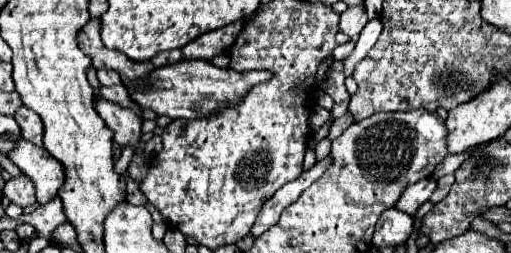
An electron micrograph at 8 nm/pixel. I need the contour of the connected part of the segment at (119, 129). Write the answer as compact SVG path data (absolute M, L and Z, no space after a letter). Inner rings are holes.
M97 98L93 106L97 114L105 120L105 124L113 130L117 144L121 146L131 144L133 148L137 148L141 140L141 124L143 124L141 116L137 116L131 108L121 108L119 104L113 104L105 98Z

